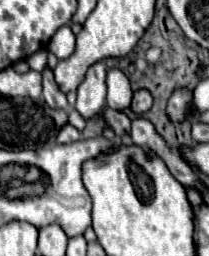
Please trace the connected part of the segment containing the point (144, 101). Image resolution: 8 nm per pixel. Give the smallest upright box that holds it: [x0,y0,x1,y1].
[131,90,153,114]

